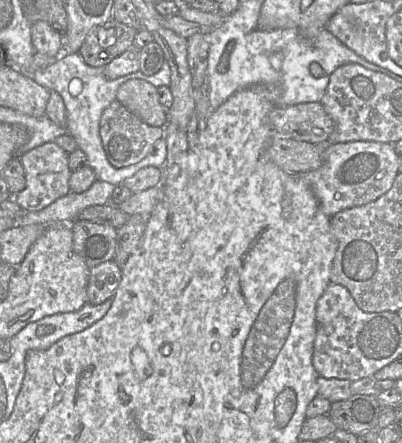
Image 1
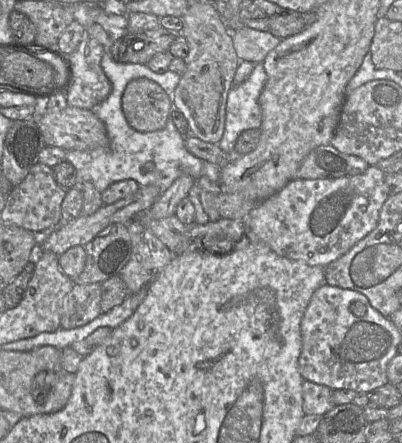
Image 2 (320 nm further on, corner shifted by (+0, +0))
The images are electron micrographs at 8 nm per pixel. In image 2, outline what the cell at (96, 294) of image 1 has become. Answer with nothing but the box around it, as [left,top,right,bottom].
[60,283,101,329]

